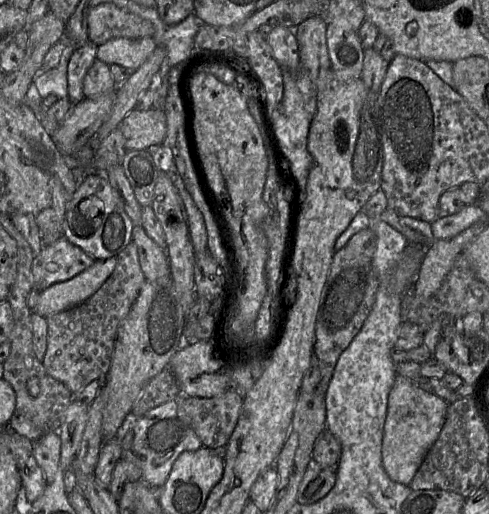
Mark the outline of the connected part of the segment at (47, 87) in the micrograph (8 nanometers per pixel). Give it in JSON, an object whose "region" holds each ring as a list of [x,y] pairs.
{"region":[[[66,35],[58,42],[64,43],[58,66],[48,71],[41,70],[33,80],[33,85],[42,98],[50,94],[55,95],[58,99],[68,98],[67,66],[77,46]]]}

